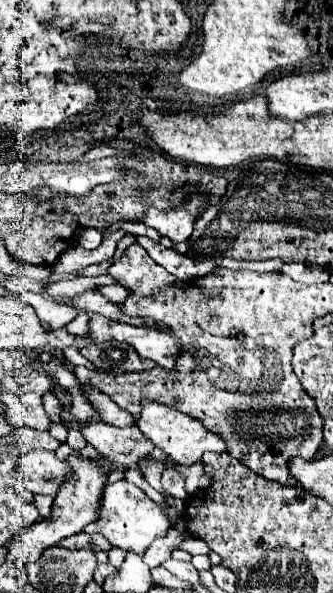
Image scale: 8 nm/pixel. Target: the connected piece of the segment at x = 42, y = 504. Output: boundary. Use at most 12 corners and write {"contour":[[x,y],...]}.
{"contour":[[35,498],[39,516],[49,518],[55,498]]}

